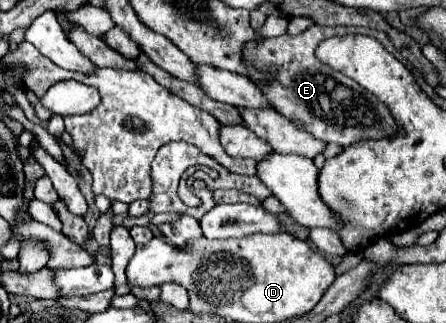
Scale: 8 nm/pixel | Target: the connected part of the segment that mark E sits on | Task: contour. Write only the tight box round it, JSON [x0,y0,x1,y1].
[245,25,399,145]

